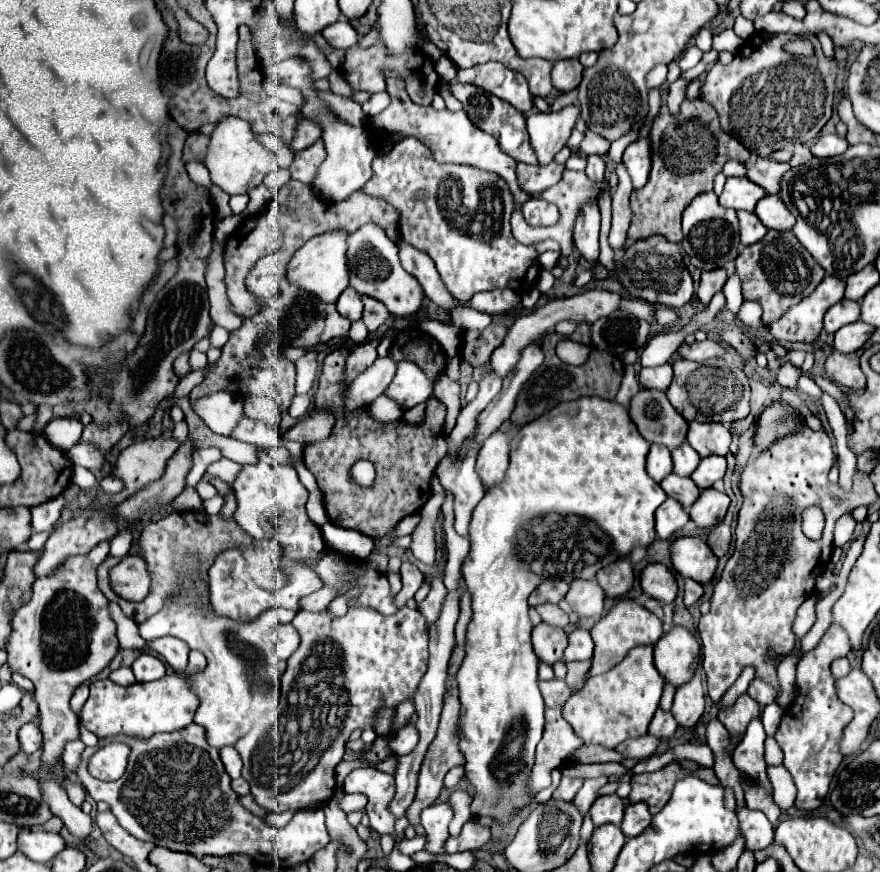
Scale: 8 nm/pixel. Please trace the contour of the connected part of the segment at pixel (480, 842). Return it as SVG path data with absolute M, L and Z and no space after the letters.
M478 818L468 820L462 826L460 836L456 838L448 838L444 844L444 852L462 852L462 850L480 850L486 842L490 840L490 828L488 826L480 826Z

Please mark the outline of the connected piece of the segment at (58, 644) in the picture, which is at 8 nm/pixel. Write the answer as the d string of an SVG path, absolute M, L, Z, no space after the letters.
M100 542L86 554L66 558L66 562L60 564L52 574L36 578L34 594L30 602L18 608L12 616L12 634L6 644L8 666L10 666L10 672L22 674L24 678L32 680L32 684L36 686L34 698L40 708L40 728L44 734L42 768L46 768L48 772L56 770L56 764L64 752L64 744L68 740L78 738L78 716L70 708L70 698L74 690L82 682L102 672L118 652L116 622L112 620L108 612L106 596L96 586L96 566L106 558L108 548L110 548L110 542Z

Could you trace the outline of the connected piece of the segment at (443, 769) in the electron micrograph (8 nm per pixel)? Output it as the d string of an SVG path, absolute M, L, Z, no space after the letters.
M452 680L452 692L448 694L446 702L444 702L444 708L442 708L442 714L440 714L440 724L438 724L438 732L436 732L436 738L432 740L432 744L428 746L428 752L426 752L426 758L422 762L422 768L420 768L420 778L418 778L418 792L416 792L416 798L412 802L412 806L406 810L406 818L412 826L418 826L420 824L420 812L428 806L432 806L436 802L436 798L440 796L440 790L444 786L444 776L450 768L454 766L462 766L464 764L464 756L456 744L456 720L458 720L458 714L460 714L460 702L458 702L458 696L456 696L456 680Z

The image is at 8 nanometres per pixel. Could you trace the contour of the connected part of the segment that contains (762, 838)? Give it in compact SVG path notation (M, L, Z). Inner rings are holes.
M742 806L736 812L736 816L740 820L740 830L746 840L746 850L756 852L756 850L764 850L772 844L772 838L774 838L772 824L766 820L766 816L762 812L752 812L750 808Z

